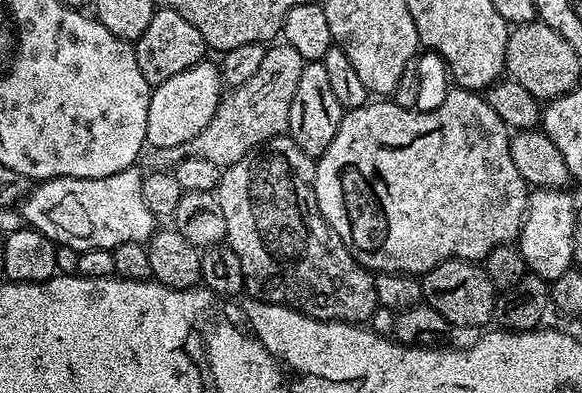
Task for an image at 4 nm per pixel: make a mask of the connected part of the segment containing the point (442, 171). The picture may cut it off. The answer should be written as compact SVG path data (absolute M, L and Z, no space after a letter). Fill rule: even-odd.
M460 86L450 89L436 109L419 111L413 107L402 108L393 101L367 101L363 107L351 107L345 112L336 129L336 137L332 137L332 145L317 156L314 169L314 196L318 202L318 211L328 221L331 229L342 238L344 245L352 253L356 262L371 273L400 273L421 277L438 263L449 259L465 259L482 261L492 249L513 244L522 232L522 222L526 220L528 202L528 184L520 177L520 169L512 162L510 152L511 132L506 123L486 103L485 98L477 91L466 91Z

